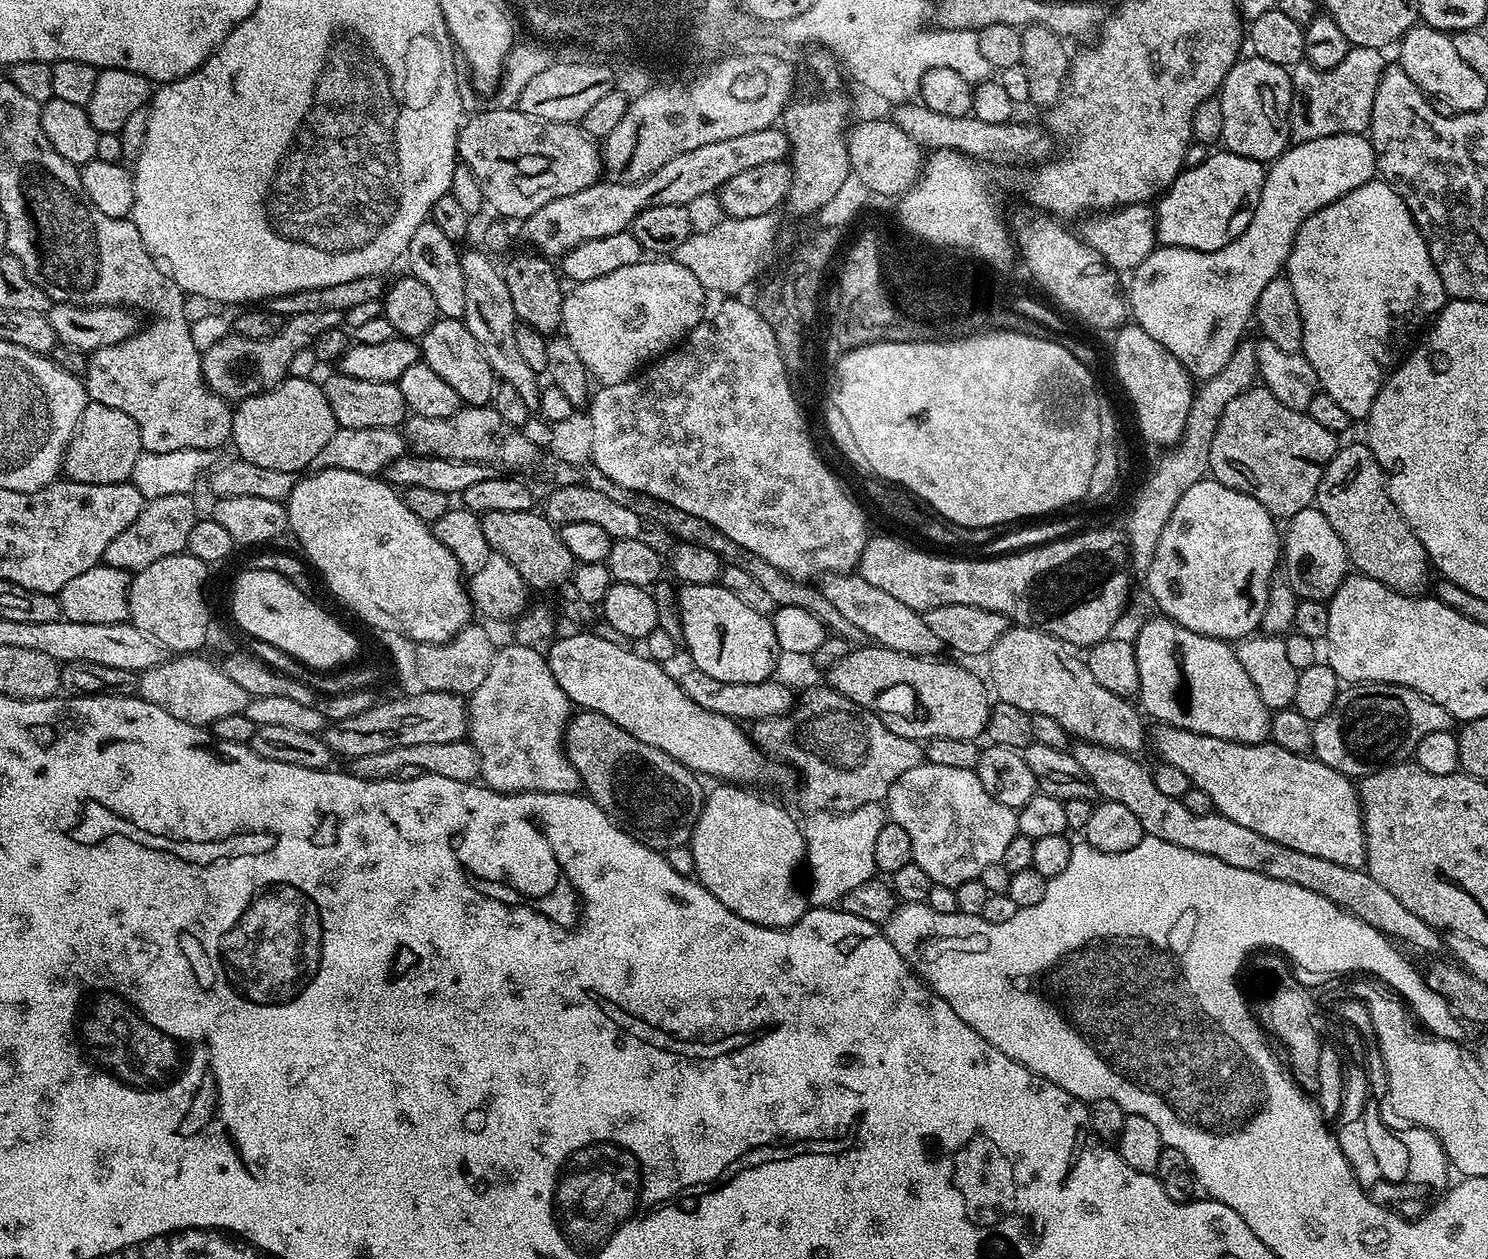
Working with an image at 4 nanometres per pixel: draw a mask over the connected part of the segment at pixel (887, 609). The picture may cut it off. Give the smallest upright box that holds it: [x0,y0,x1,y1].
[819,574,941,658]

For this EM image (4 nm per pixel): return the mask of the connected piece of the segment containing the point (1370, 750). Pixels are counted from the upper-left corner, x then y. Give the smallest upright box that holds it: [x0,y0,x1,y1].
[1311,684,1453,778]

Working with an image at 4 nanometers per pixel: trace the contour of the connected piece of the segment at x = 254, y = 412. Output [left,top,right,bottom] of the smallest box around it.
[230,375,338,474]

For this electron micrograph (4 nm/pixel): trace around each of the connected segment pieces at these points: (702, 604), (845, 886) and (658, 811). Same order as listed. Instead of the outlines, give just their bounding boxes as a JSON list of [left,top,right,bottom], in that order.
[[678,583,778,682],[802,803,888,908],[564,710,706,854]]

